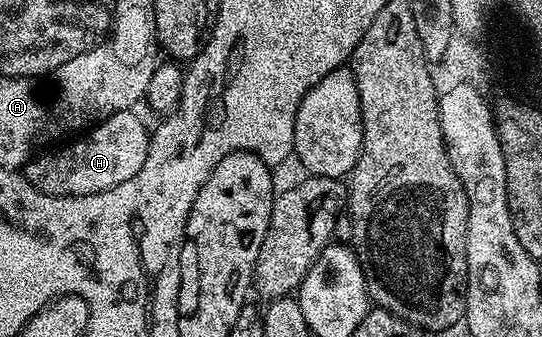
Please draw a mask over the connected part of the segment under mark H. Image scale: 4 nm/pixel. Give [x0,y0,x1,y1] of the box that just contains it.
[22,111,149,197]

